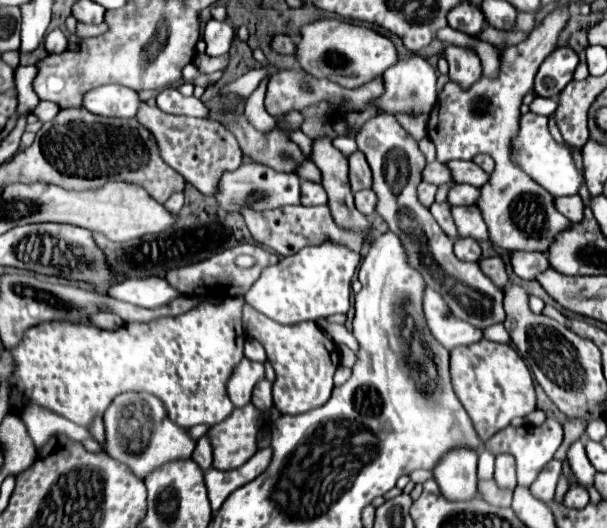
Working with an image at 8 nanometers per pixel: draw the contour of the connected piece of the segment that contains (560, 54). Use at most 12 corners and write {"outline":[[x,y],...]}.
{"outline":[[558,46],[542,62],[534,92],[556,98],[572,80],[578,54]]}

